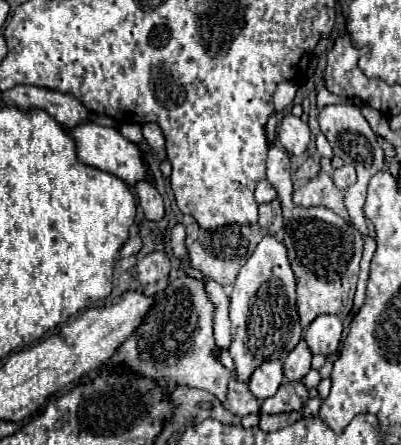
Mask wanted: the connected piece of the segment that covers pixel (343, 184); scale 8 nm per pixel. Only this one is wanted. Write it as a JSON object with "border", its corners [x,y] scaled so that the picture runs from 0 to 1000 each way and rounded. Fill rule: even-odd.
{"border":[[[860,369],[860,373],[850,373],[850,378],[840,378],[835,387],[830,387],[830,409],[855,427],[855,422],[870,422],[875,413],[885,413],[885,404],[890,404],[890,387],[885,387],[885,378],[875,373],[875,369]]]}

